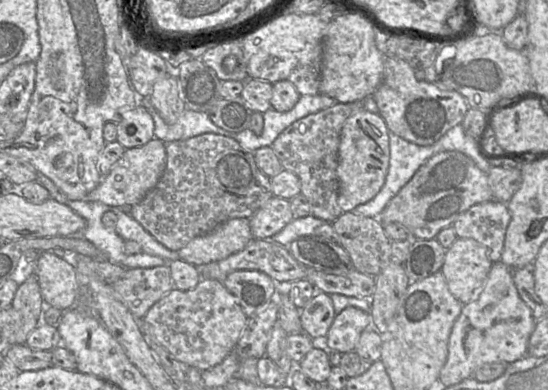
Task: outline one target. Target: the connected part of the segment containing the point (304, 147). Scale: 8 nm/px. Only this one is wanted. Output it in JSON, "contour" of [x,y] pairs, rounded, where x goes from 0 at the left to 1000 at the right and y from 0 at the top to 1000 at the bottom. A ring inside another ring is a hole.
{"contour":[[[662,259],[617,262],[535,313],[505,349],[495,372],[516,433],[544,451],[547,492],[562,510],[568,549],[595,569],[608,569],[626,546],[617,526],[615,426],[620,344],[630,310],[659,279],[664,279]]]}

